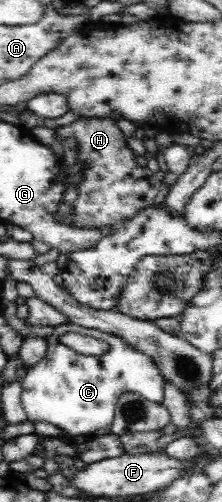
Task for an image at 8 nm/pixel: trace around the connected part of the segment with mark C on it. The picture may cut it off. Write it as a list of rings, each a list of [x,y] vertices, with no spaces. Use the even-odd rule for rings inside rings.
[[[65,322],[56,325],[46,339],[44,360],[40,360],[21,380],[21,403],[28,420],[48,422],[68,434],[81,434],[89,439],[112,433],[115,406],[122,394],[138,394],[148,402],[162,405],[167,382],[158,366],[150,355],[134,348],[121,336]],[[66,332],[106,340],[111,349],[102,357],[76,353],[60,341],[60,336]]]

